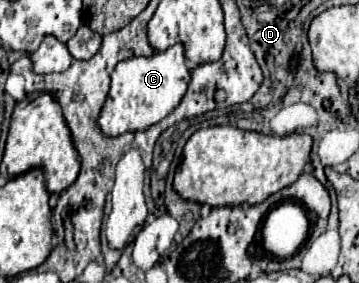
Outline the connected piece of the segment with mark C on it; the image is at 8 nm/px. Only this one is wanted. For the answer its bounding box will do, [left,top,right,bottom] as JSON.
[98,44,190,136]

